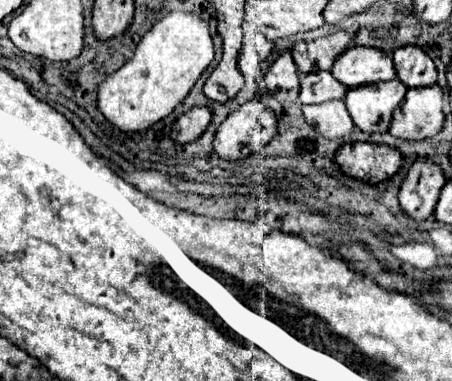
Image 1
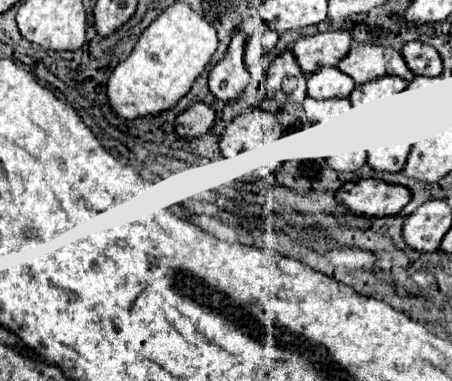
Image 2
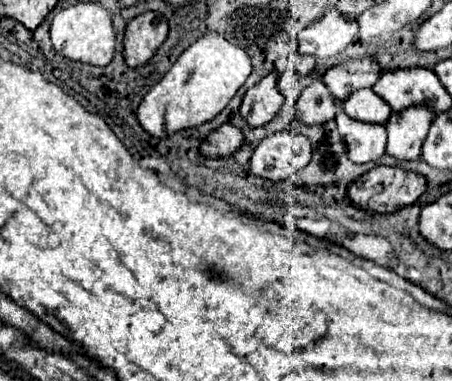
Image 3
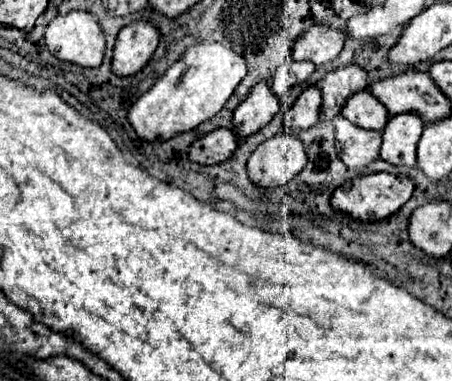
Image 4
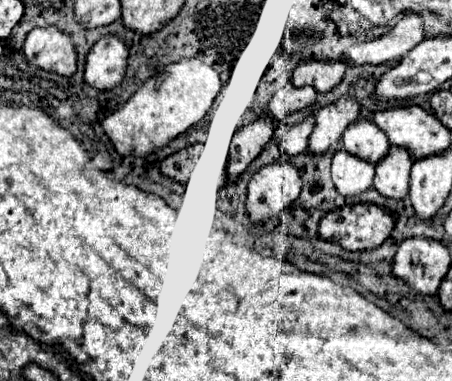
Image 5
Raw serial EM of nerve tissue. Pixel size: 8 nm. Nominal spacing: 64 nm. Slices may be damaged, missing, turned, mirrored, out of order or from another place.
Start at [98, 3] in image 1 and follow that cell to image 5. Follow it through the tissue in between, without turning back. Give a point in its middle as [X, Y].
[105, 65]

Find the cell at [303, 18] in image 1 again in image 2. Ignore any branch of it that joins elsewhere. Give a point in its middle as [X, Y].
[299, 6]

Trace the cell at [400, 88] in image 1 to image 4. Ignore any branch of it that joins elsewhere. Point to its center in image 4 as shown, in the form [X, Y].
[402, 132]

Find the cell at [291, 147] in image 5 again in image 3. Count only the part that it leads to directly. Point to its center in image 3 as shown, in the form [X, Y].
[315, 105]

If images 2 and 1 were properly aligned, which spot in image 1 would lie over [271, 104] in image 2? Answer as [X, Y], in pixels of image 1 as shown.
[268, 109]

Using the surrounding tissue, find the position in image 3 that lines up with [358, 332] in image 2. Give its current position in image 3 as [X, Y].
[379, 320]

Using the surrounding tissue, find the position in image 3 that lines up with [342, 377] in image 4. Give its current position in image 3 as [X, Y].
[347, 379]

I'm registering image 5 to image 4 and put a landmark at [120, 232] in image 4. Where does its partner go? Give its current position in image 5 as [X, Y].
[92, 238]

